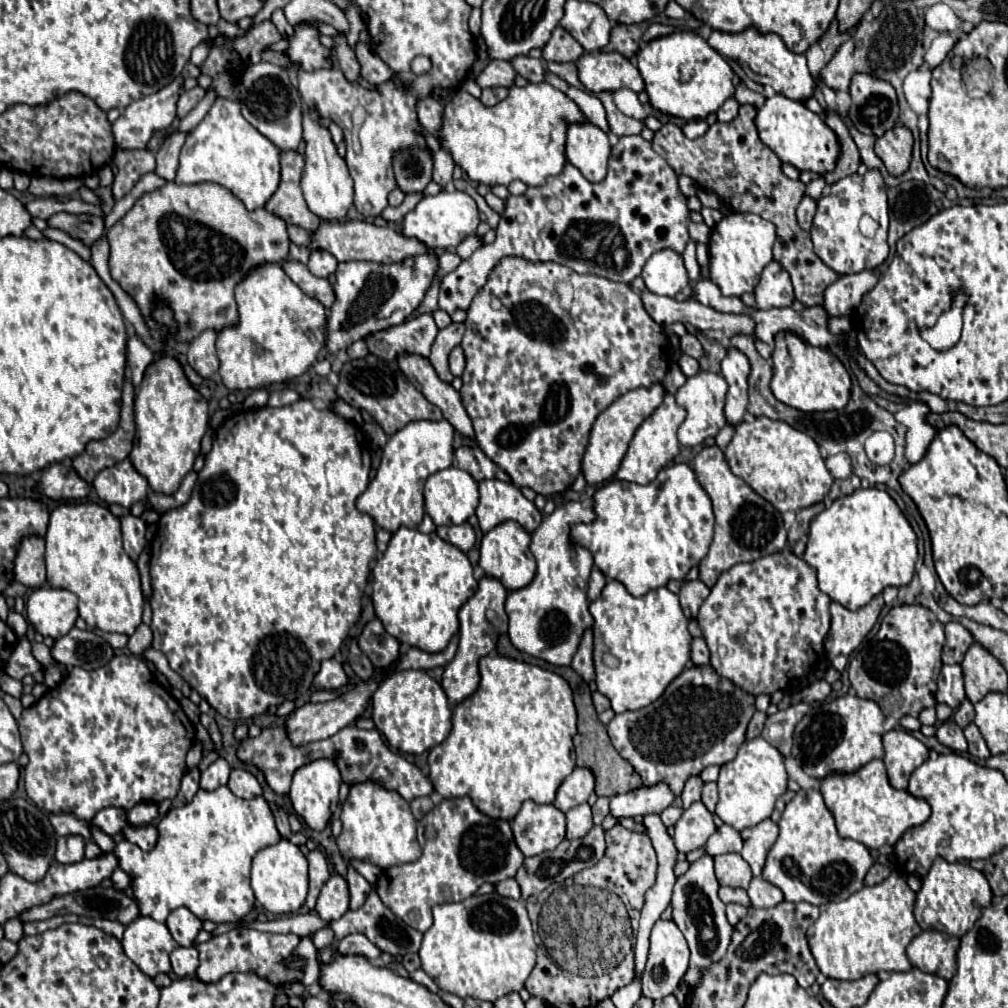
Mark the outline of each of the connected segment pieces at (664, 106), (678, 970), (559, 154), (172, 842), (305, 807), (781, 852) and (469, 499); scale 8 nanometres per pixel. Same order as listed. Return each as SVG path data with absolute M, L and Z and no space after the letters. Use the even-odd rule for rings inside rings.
M672 32L650 40L638 54L638 70L644 78L652 108L682 120L706 120L730 96L734 96L734 72L730 64L698 34Z
M658 920L652 928L650 936L650 952L648 952L648 962L646 970L642 974L642 994L646 998L666 998L676 992L678 980L686 974L688 970L688 960L690 960L690 948L684 938L684 934L674 926L674 920Z
M548 82L526 84L524 88L510 88L510 94L500 104L486 108L466 90L458 90L452 100L444 106L444 124L440 128L440 144L452 154L454 162L468 174L470 180L486 184L488 188L502 184L508 186L512 180L522 180L528 186L544 186L548 176L556 176L566 166L566 126L570 122L588 122L584 112L564 92L550 86Z
M220 786L214 792L200 788L190 804L182 808L172 808L158 822L158 842L152 850L142 852L136 844L128 840L120 840L114 846L112 854L118 858L118 866L132 878L132 892L142 916L150 916L156 922L166 922L172 910L186 906L200 920L212 920L216 924L222 924L222 922L242 920L254 910L256 898L250 886L252 858L258 850L264 850L266 846L274 846L280 840L282 838L276 830L272 810L262 796L244 800L234 796L228 786Z
M328 758L314 760L302 768L298 768L292 776L292 788L290 788L290 802L294 812L306 822L308 828L312 830L324 830L332 812L338 806L338 790L340 790L342 776L338 774L338 766L330 762Z
M800 790L786 804L786 810L778 822L780 836L768 852L762 876L778 886L788 902L808 902L814 906L828 900L842 900L858 892L864 886L864 876L874 864L868 848L856 840L840 838L836 820L824 804L820 790ZM844 876L844 890L842 890Z
M456 466L438 470L426 480L424 504L436 526L462 524L478 506L478 482Z

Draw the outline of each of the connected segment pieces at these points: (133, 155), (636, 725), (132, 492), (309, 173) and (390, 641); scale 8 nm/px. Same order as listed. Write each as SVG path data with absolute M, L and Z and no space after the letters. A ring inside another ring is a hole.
M116 150L112 156L112 164L118 168L114 182L112 182L112 196L114 200L124 198L132 188L134 182L146 172L154 172L154 154L150 150Z
M692 666L684 670L670 686L664 690L664 694L652 702L650 706L638 710L638 712L624 712L616 714L608 724L608 736L618 750L618 754L632 764L632 768L640 774L644 786L654 786L658 782L664 782L670 786L672 794L680 798L684 782L690 776L698 776L706 766L716 764L722 766L734 758L740 744L746 740L746 728L750 724L750 718L754 716L754 696L746 694L740 686L734 686L728 678L722 678L716 674L716 670L706 666Z
M128 458L114 464L112 468L102 470L94 478L92 486L102 502L120 504L124 508L130 508L134 502L146 498L148 492L146 478L134 470Z
M310 108L304 110L304 140L306 140L306 166L302 174L302 192L304 200L318 218L322 220L342 220L348 216L348 210L352 208L354 198L354 182L350 182L350 174L346 168L346 162L338 156L336 144L330 138L328 128L322 128L318 124L318 114Z
M378 618L364 626L362 634L358 636L358 646L378 670L388 668L400 656L400 642L384 630Z

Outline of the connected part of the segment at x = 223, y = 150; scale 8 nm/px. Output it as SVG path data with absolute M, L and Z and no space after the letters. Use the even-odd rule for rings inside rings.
M216 98L204 120L186 136L176 184L214 182L228 188L248 210L264 208L280 182L280 150L240 114L240 102Z

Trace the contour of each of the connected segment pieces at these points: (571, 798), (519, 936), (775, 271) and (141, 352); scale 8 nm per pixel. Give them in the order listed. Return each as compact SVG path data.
M576 768L556 790L556 798L552 804L560 812L568 812L570 808L586 802L592 792L594 792L592 772L588 768Z
M482 894L470 896L462 902L444 902L434 906L434 924L428 932L424 932L420 960L424 972L438 984L440 990L452 992L460 998L472 996L494 1002L506 994L520 992L536 966L536 942L524 902L502 898L500 894Z
M772 260L760 274L760 282L754 290L756 294L756 308L770 310L770 308L786 308L794 302L790 274L782 270L782 264Z
M132 336L128 340L128 360L130 360L132 384L134 384L134 388L138 388L142 384L142 378L144 378L146 368L156 362L154 352L148 350L140 340L136 340L136 336Z

